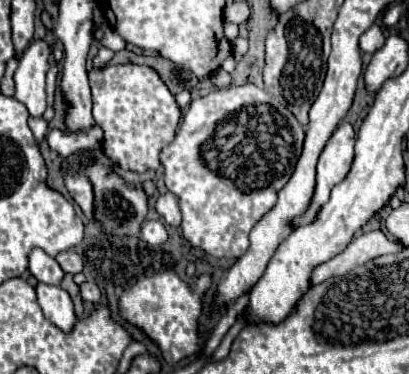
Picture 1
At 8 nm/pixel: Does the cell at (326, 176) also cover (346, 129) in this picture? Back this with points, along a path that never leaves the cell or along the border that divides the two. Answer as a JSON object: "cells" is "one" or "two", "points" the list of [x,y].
{"cells":"one","points":[[331,155]]}

